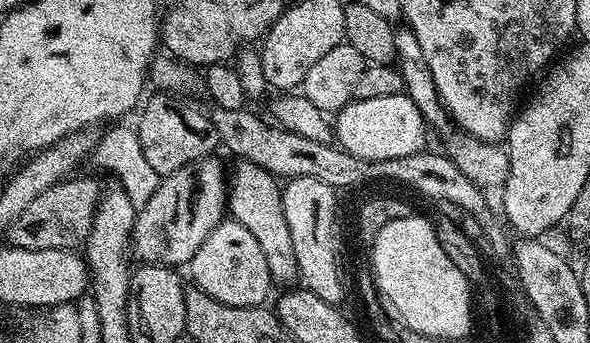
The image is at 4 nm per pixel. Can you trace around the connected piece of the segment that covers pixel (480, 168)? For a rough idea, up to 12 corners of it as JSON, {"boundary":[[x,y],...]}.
{"boundary":[[394,34],[407,96],[442,152],[484,191],[502,190],[506,148],[453,128],[417,35]]}

